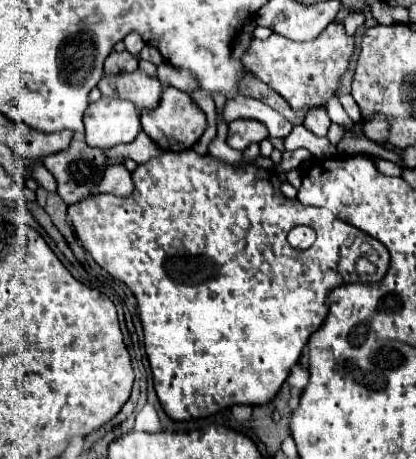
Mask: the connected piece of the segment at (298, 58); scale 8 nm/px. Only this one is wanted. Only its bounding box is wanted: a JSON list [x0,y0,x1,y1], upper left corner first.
[241,22,355,112]

